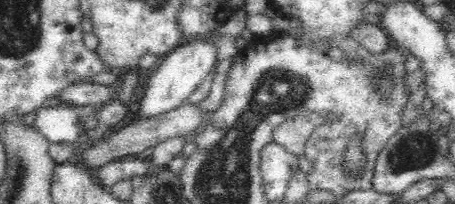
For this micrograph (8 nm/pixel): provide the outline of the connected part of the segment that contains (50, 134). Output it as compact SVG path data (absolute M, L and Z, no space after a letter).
M93 105L42 107L36 111L34 128L52 143L68 142L78 140L81 133L78 119L84 115L92 115Z

